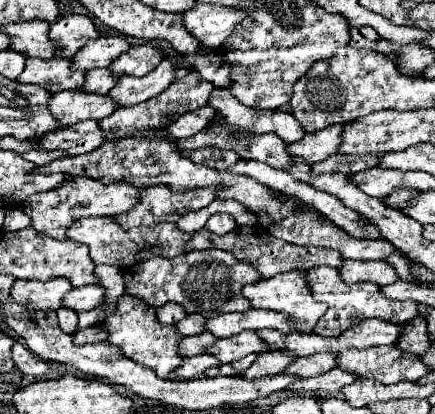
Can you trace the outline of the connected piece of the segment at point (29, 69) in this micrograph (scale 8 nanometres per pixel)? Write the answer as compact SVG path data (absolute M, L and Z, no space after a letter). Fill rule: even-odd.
M63 57L53 59L27 59L25 71L17 81L27 85L41 85L49 93L59 93L67 89L77 89L85 83L83 71L73 71L71 61Z

